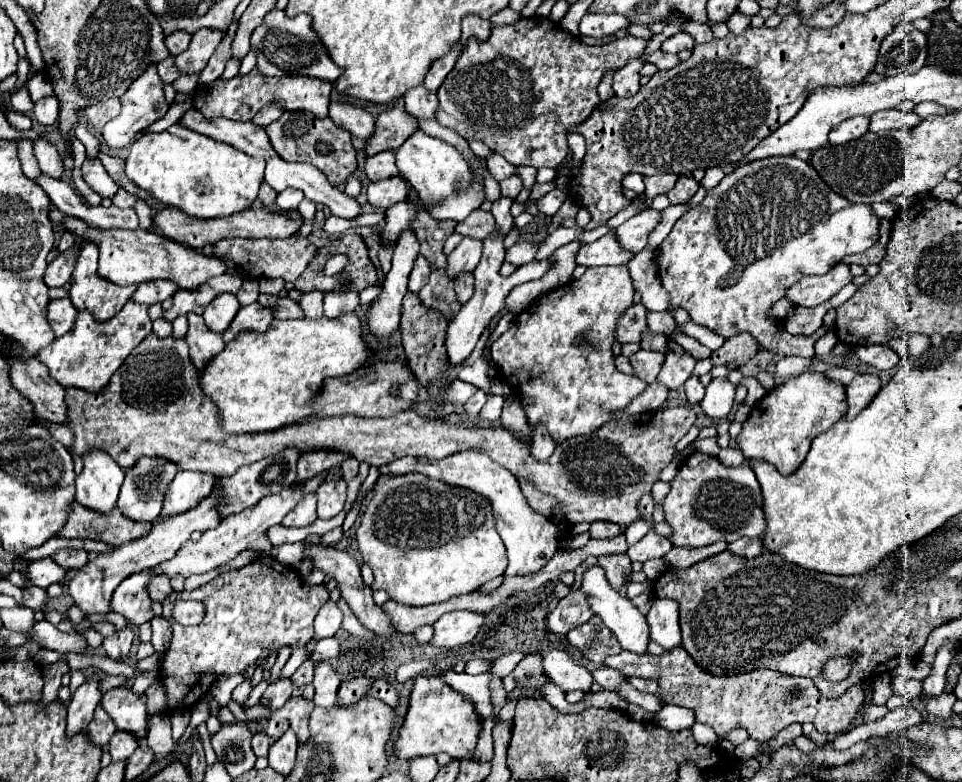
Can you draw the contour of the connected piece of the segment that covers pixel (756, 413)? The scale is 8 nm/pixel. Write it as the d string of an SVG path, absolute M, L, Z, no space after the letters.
M802 373L790 377L774 391L766 393L754 407L750 417L742 423L742 431L736 437L738 449L746 457L746 463L766 461L774 465L782 475L794 473L810 451L810 443L816 435L828 431L848 411L846 389L842 383L832 381L820 373Z

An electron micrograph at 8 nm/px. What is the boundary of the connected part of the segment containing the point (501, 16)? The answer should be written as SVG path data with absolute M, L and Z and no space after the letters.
M506 7L506 9L498 11L496 15L492 15L492 17L490 17L490 23L492 23L492 25L512 25L512 23L516 23L520 17L522 17L520 13L516 13L516 11L512 11L510 7Z

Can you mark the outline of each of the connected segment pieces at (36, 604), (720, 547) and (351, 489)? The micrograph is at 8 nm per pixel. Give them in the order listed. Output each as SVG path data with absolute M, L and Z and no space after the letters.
M26 579L26 589L24 589L24 605L30 607L32 611L44 611L48 605L48 595L44 589L34 587L28 579Z
M720 541L720 543L714 543L714 545L708 545L708 547L702 547L702 549L690 549L690 547L672 547L672 551L664 557L666 565L668 567L678 567L678 569L688 569L690 565L698 563L698 561L704 561L712 555L718 555L722 553L724 549L728 547L726 541Z
M360 463L360 473L358 473L358 477L356 477L356 479L352 479L352 481L348 483L347 498L344 505L345 511L348 511L352 507L354 499L358 497L360 487L362 487L362 483L364 483L366 475L368 475L368 469L370 469L370 467L366 467L366 463Z

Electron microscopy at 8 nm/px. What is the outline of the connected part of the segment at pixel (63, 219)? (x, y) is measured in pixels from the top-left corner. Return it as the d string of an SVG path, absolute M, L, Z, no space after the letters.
M50 203L50 221L54 227L64 227L66 231L74 233L82 241L90 241L98 245L100 257L98 257L98 275L116 283L116 285L130 285L130 283L144 283L144 281L156 281L156 279L170 279L180 289L198 289L204 281L218 277L226 273L224 261L216 257L206 257L190 247L184 247L176 241L170 241L162 235L148 233L144 229L98 229L82 219L74 219L72 215L64 215L58 211L54 203Z

